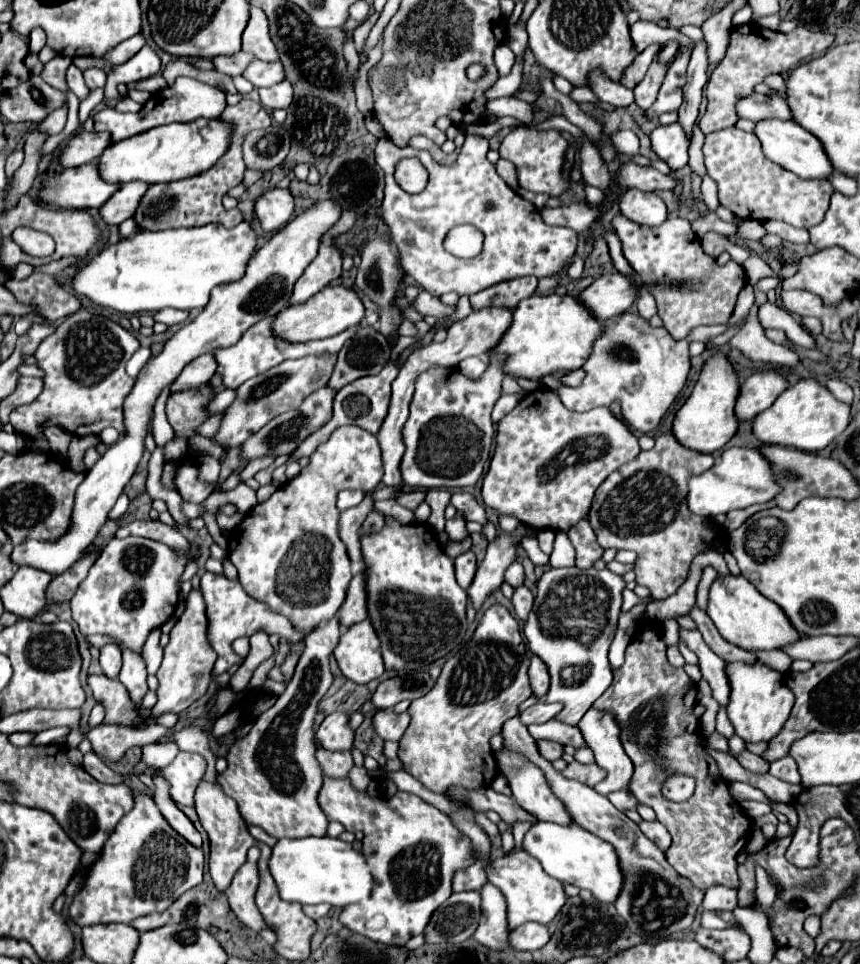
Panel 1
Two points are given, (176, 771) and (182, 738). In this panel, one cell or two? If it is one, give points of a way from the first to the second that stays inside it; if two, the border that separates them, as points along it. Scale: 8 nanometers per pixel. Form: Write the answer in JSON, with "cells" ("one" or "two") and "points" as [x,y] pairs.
{"cells":"two","points":[[180,751],[194,752],[200,754],[201,756],[203,756],[203,758],[205,758],[207,767],[205,775],[202,779],[203,781]]}

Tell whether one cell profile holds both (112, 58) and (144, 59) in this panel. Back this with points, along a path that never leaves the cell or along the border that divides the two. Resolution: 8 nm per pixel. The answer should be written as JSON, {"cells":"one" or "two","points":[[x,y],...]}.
{"cells":"two","points":[[112,67],[128,62],[137,52],[139,52],[139,50],[141,50],[141,48],[143,48],[143,46],[146,45]]}

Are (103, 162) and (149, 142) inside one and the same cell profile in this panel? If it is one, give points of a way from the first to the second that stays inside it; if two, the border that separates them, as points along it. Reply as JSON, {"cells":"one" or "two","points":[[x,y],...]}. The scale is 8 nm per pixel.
{"cells":"one","points":[[126,152]]}

